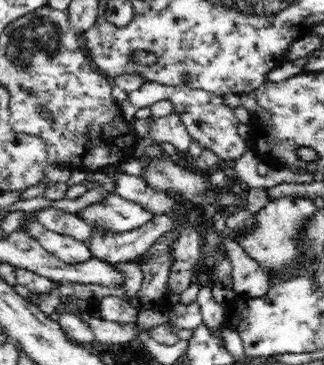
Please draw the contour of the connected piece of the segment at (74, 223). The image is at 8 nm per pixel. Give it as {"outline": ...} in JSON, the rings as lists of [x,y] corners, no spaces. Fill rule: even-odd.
{"outline":[[[45,207],[36,212],[36,220],[47,230],[72,236],[91,250],[91,238],[94,235],[92,226],[87,224],[76,213],[65,212],[53,207]]]}

